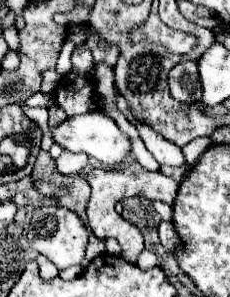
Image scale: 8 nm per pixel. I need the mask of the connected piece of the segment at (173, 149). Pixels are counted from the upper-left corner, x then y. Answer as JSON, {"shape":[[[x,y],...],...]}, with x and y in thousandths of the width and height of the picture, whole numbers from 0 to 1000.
{"shape":[[[496,293],[496,306],[504,306],[513,367],[522,367],[522,374],[548,387],[548,401],[600,434],[600,448],[609,448],[609,461],[617,461],[635,502],[670,522],[670,535],[678,535],[696,556],[757,556],[757,562],[800,556],[809,535],[800,535],[800,522],[791,522],[791,502],[783,502],[774,488],[757,488],[748,475],[713,468],[696,448],[670,448],[661,434],[643,434],[635,414],[609,414],[600,394],[583,394],[583,387],[565,380],[565,360],[548,354],[548,333],[513,313],[504,293]]]}

